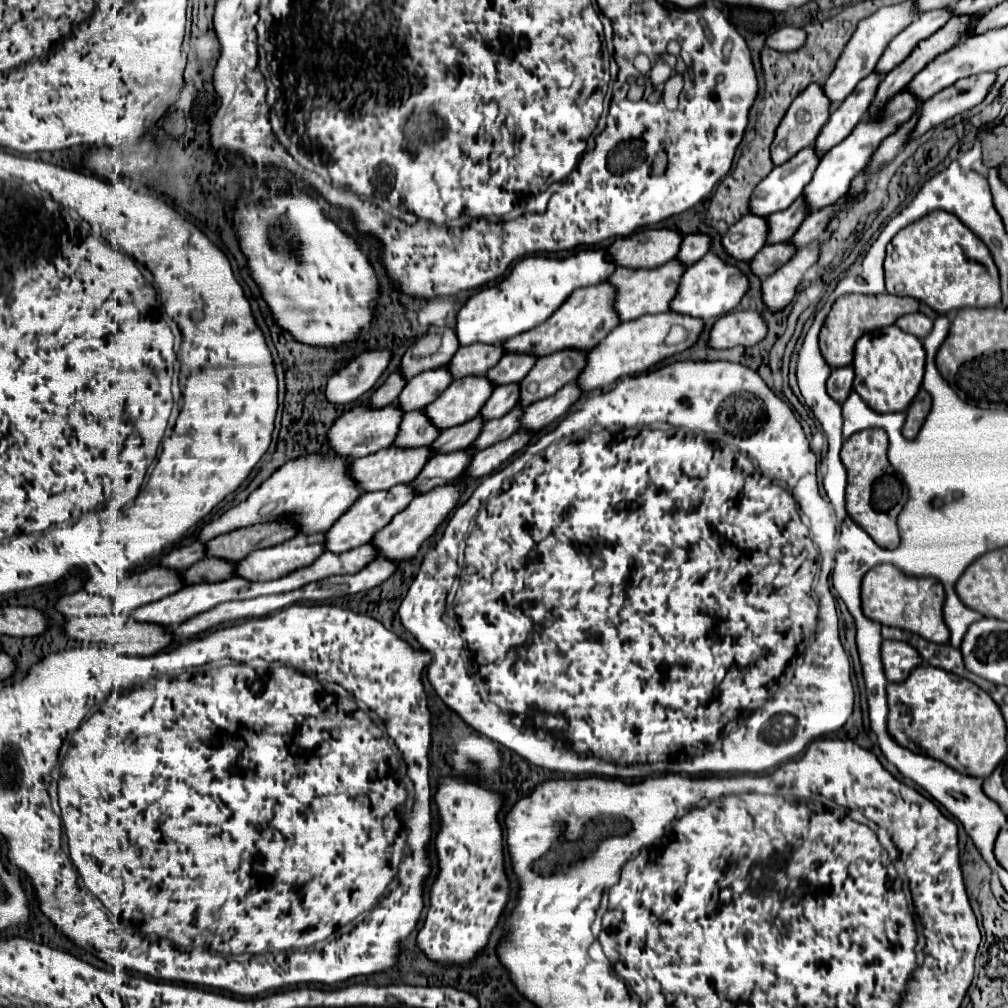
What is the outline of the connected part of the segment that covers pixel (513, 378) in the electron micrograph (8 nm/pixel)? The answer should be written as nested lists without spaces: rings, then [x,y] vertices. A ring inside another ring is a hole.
[[[508,352],[502,356],[502,360],[496,364],[496,368],[488,370],[488,378],[500,386],[500,384],[510,384],[510,382],[520,382],[536,364],[538,356],[536,354],[516,354]]]

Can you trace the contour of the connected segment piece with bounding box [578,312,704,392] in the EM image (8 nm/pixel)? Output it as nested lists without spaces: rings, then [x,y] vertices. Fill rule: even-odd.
[[[664,312],[664,314],[648,314],[648,316],[640,316],[636,320],[628,320],[622,322],[620,326],[616,326],[606,340],[602,340],[596,348],[590,350],[590,358],[588,364],[584,368],[584,374],[578,376],[578,384],[580,388],[584,388],[584,392],[596,390],[596,388],[604,388],[612,382],[616,382],[622,376],[632,376],[632,374],[642,374],[646,370],[650,370],[652,366],[660,364],[666,358],[672,358],[674,354],[680,354],[684,350],[688,350],[690,346],[694,346],[700,338],[700,334],[704,332],[704,320],[702,318],[694,318],[688,314],[678,314],[678,312]],[[674,324],[682,324],[684,328],[690,330],[688,340],[680,342],[680,344],[666,344],[666,336],[670,332],[670,328]]]

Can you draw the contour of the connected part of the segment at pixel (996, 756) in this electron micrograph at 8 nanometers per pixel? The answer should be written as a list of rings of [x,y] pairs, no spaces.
[[[920,664],[914,668],[908,676],[908,680],[900,684],[888,684],[888,732],[892,738],[916,752],[916,754],[928,754],[934,756],[936,760],[948,764],[950,768],[956,768],[960,774],[966,776],[980,776],[986,778],[996,764],[1004,758],[1006,754],[1006,722],[1002,718],[1000,708],[996,702],[976,684],[962,680],[960,676],[946,672],[942,668],[934,668],[930,664]]]

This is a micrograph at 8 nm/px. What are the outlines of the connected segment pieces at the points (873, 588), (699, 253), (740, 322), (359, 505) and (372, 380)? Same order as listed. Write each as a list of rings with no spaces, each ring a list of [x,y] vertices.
[[[880,564],[862,580],[862,610],[868,618],[886,626],[914,632],[936,644],[946,644],[950,638],[950,630],[942,616],[942,606],[944,588],[936,578],[914,578],[906,576],[892,564]]]
[[[702,232],[686,234],[678,252],[678,260],[684,260],[684,264],[692,266],[710,250],[710,244],[712,244],[712,238],[708,234],[702,234]]]
[[[740,310],[722,316],[712,332],[708,344],[712,348],[734,348],[734,346],[754,346],[762,342],[768,334],[768,324],[756,310]]]
[[[398,484],[396,488],[390,488],[390,490],[378,490],[378,492],[364,492],[356,504],[352,504],[350,512],[346,512],[344,516],[340,516],[340,520],[336,520],[336,524],[328,530],[328,550],[330,552],[348,552],[360,544],[366,544],[370,542],[376,532],[380,532],[398,512],[402,512],[410,502],[412,498],[416,496],[414,488],[410,484]]]
[[[366,350],[352,358],[344,368],[334,372],[326,386],[328,400],[348,404],[372,390],[392,358],[390,350]]]

